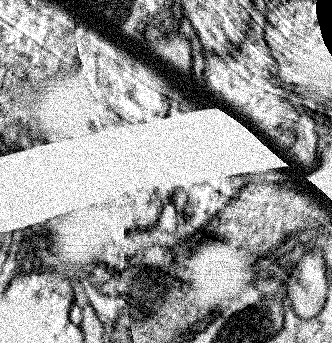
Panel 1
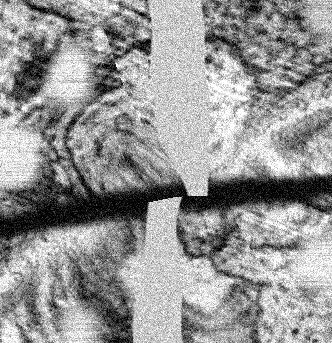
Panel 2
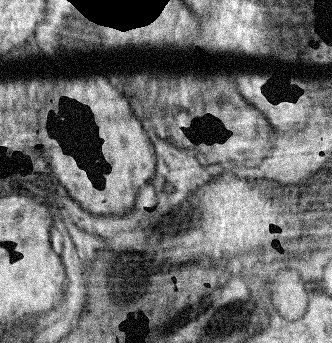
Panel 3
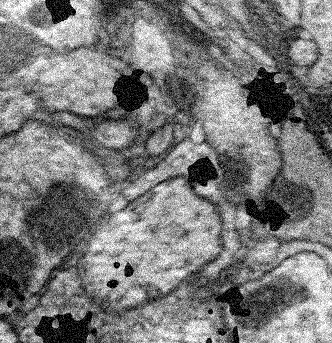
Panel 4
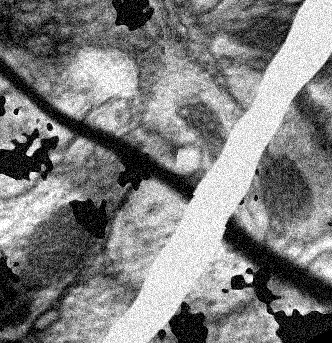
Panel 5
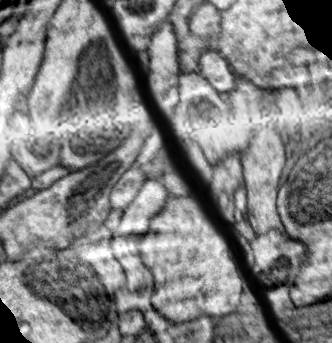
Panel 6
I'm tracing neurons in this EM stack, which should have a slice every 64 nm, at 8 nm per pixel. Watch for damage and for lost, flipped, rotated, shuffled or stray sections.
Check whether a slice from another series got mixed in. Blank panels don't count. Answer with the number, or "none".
6

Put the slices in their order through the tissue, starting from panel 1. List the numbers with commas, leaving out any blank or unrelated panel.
1, 3, 5, 2, 4

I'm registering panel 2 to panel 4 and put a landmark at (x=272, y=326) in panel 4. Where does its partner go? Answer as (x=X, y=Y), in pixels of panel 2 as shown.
(x=28, y=43)

